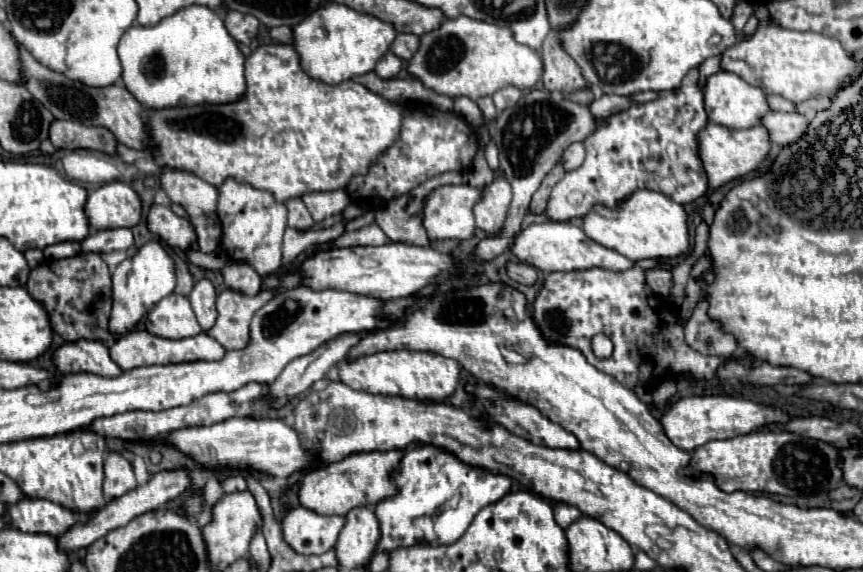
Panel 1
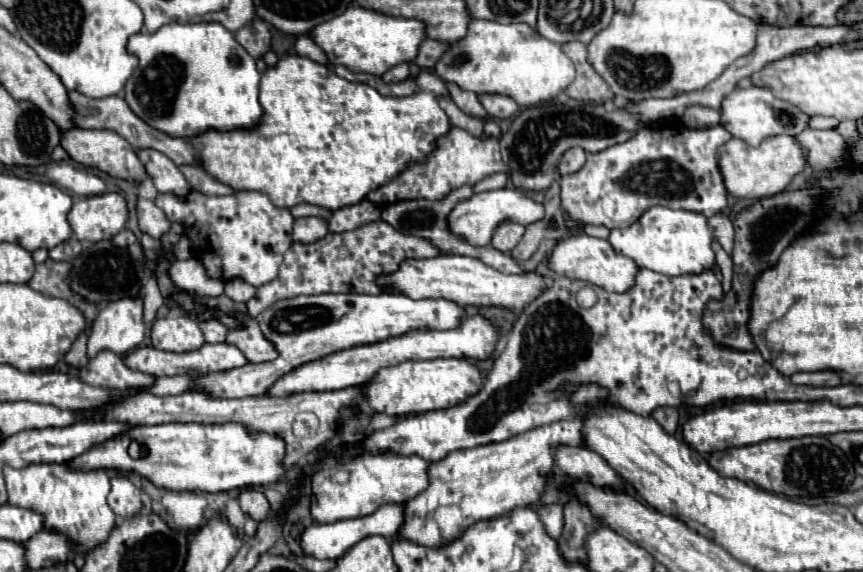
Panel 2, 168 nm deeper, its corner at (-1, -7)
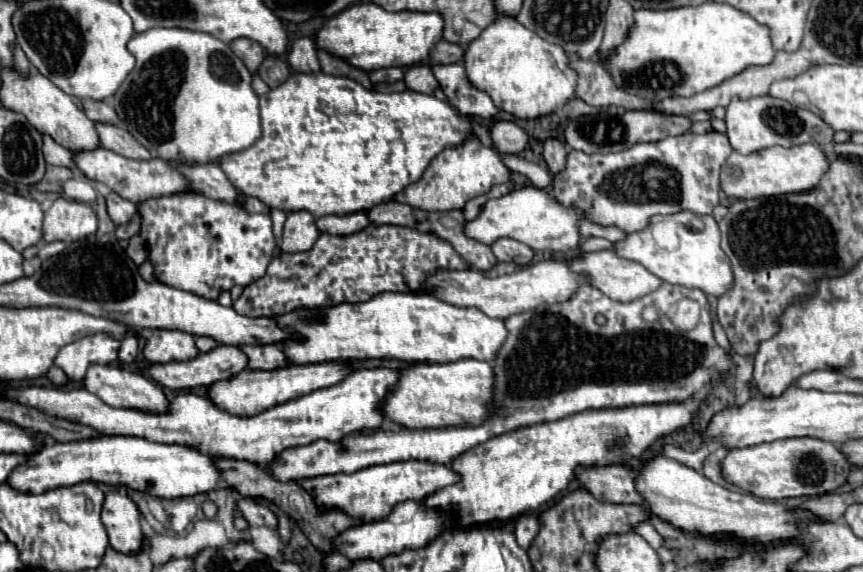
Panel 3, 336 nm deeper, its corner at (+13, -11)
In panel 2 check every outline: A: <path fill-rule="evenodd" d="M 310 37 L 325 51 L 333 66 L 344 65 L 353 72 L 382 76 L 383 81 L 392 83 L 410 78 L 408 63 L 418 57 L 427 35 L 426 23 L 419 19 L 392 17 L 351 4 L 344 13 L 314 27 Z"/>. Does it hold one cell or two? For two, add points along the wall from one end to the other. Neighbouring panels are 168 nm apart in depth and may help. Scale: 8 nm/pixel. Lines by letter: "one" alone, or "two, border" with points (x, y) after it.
A: two, border (407, 63), (395, 64), (381, 75)

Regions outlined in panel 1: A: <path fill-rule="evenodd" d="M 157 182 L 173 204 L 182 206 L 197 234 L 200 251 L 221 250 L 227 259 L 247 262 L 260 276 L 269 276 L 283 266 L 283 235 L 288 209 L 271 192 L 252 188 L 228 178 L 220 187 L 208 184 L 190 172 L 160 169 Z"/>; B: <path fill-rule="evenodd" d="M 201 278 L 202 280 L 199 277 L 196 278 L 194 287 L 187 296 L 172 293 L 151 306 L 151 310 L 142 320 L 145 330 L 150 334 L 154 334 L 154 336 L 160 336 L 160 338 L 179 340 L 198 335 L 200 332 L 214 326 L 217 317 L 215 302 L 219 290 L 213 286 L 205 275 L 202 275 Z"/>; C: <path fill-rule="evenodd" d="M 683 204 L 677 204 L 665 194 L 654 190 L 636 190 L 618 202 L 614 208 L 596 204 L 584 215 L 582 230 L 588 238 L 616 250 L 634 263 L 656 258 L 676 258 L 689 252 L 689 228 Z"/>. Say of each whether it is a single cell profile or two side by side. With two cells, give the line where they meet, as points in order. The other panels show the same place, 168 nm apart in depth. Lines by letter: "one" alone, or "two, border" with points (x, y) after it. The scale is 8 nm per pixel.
A: two, border (218, 187), (216, 210), (221, 226), (221, 238), (218, 245), (220, 249)
B: two, border (187, 296), (191, 310), (202, 330)
C: one

